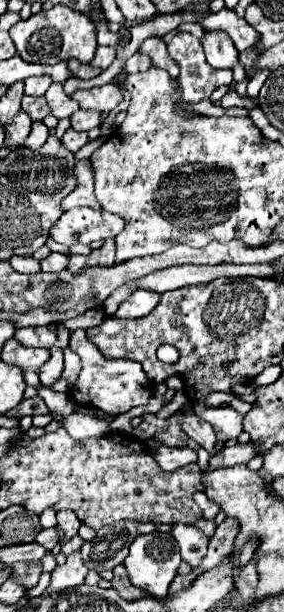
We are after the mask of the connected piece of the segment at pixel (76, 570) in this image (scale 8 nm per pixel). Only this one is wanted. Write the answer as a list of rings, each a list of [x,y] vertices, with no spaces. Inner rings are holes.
[[[80,552],[68,556],[66,564],[64,566],[58,566],[54,572],[52,572],[52,580],[50,580],[50,586],[46,588],[44,594],[52,594],[52,592],[58,592],[58,590],[68,590],[68,588],[76,588],[76,586],[82,586],[84,584],[84,578],[86,578],[88,570],[80,558]]]

